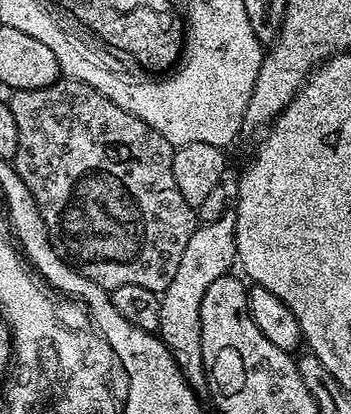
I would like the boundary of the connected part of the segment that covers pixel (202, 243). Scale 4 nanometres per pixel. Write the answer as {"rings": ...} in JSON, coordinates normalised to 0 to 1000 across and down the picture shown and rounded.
{"rings":[[[641,514],[595,539],[573,536],[541,572],[541,585],[519,609],[519,630],[484,676],[484,688],[456,713],[456,821],[476,833],[501,865],[501,879],[550,937],[584,932],[581,884],[575,882],[575,717],[587,698],[621,679],[621,669],[664,652],[672,626],[672,522]]]}

